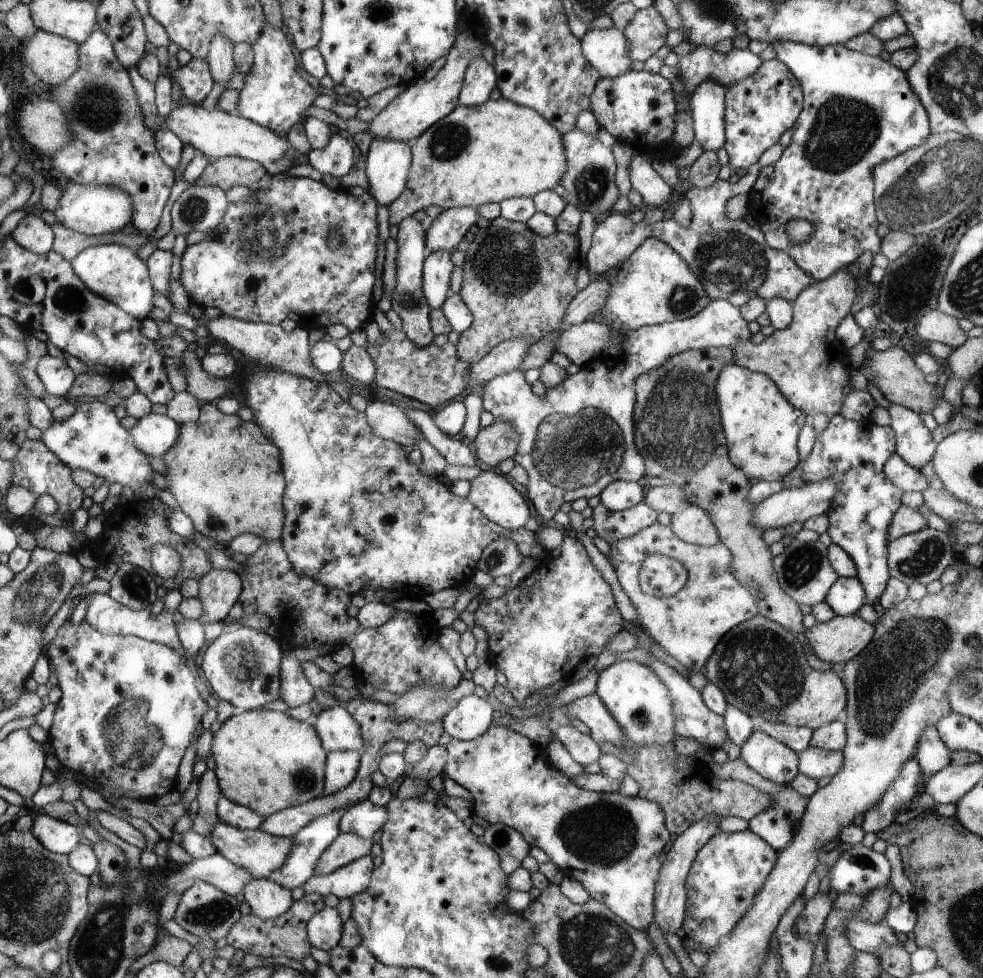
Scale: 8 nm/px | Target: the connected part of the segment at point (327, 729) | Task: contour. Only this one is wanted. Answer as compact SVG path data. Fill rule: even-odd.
M344 706L334 709L316 707L316 722L313 726L319 731L323 746L331 751L363 750L362 728L352 718L352 714L346 712Z

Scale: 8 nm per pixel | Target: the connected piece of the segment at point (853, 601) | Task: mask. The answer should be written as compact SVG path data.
M857 576L853 578L839 577L824 600L835 616L852 616L867 604L866 588Z

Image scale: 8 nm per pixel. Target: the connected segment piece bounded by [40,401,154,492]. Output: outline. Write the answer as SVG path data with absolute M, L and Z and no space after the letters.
M86 402L76 406L76 413L70 418L61 421L53 420L52 424L42 431L41 442L71 470L86 470L92 472L99 481L109 480L118 482L123 487L130 486L130 490L136 492L142 482L152 482L152 466L150 456L140 452L132 444L131 434L128 434L122 424L118 424L118 418L113 408L102 402Z

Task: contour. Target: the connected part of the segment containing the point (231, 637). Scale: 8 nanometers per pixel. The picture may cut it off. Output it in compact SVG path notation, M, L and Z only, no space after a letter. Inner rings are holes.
M238 626L223 632L208 646L200 668L209 690L219 701L225 700L242 711L248 711L280 698L280 668L285 654L275 637L264 631Z

